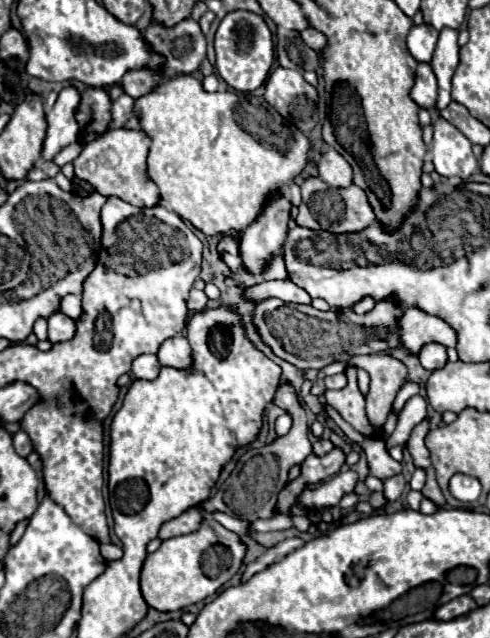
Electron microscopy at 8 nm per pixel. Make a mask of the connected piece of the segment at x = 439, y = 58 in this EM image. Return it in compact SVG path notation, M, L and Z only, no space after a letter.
M441 31L439 43L431 61L435 77L439 81L439 97L435 107L441 111L451 103L451 79L459 65L459 45L457 45L457 31Z

